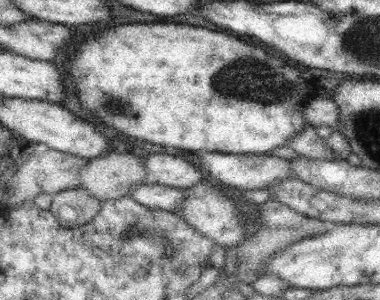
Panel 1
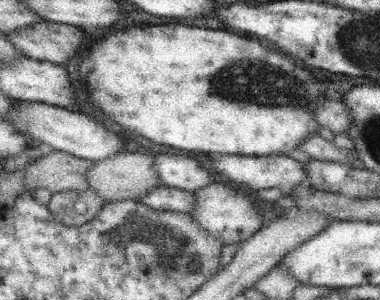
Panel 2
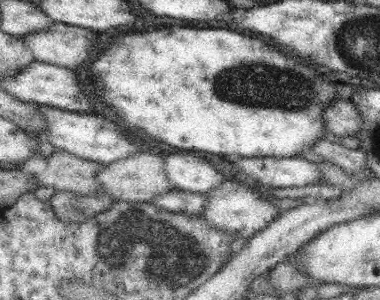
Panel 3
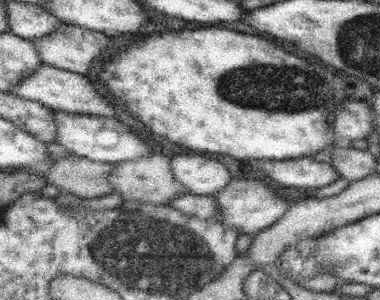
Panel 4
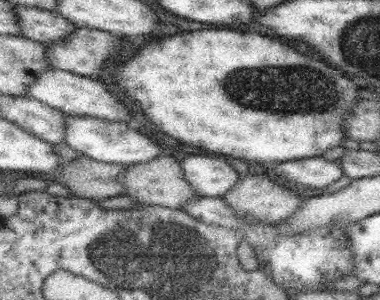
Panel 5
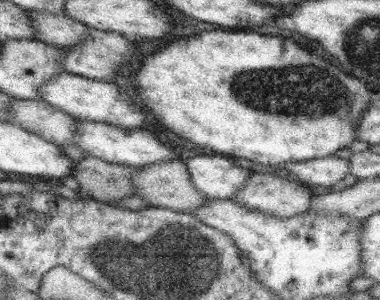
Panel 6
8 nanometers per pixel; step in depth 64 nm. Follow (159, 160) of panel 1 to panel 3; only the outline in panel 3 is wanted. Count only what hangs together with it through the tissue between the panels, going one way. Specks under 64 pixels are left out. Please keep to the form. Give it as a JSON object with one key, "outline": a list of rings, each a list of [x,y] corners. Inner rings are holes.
{"outline":[[[169,154],[165,158],[165,176],[175,190],[205,196],[225,182],[223,174],[197,154]]]}

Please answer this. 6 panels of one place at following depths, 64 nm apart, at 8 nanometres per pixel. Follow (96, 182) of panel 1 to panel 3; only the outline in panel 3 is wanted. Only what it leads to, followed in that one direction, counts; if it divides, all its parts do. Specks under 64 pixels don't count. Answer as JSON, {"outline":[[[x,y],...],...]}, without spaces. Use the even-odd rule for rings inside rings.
{"outline":[[[137,152],[129,158],[105,164],[95,176],[101,192],[115,198],[115,202],[147,202],[151,204],[157,196],[175,190],[175,186],[165,176],[165,158],[151,152]]]}

